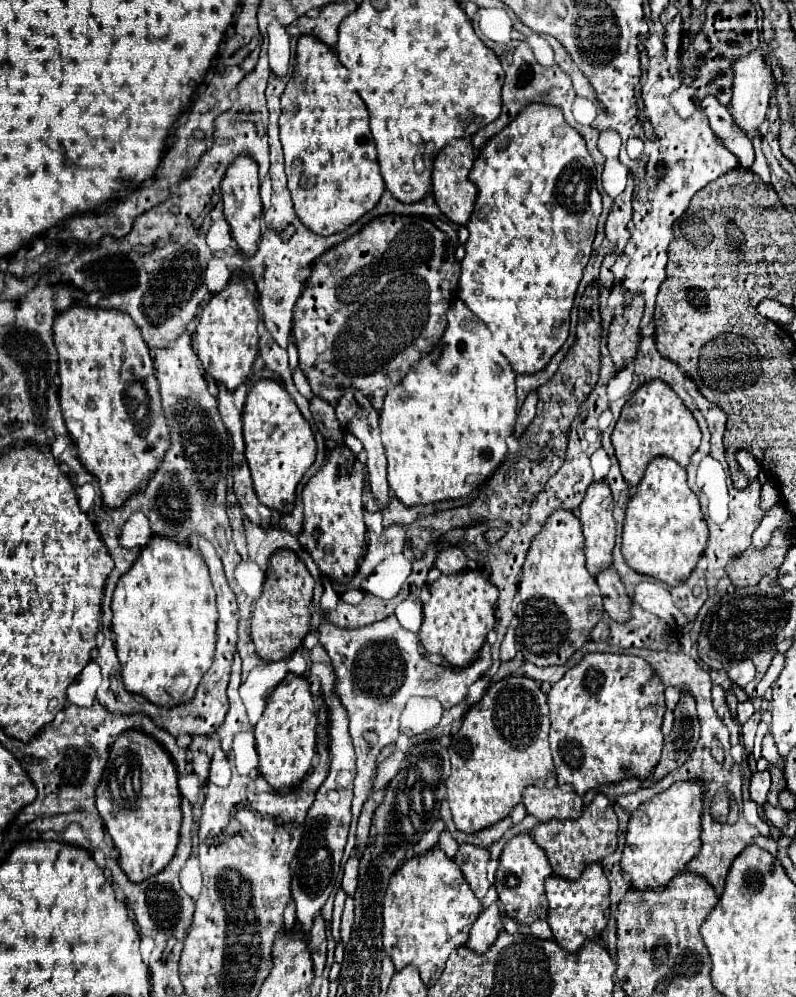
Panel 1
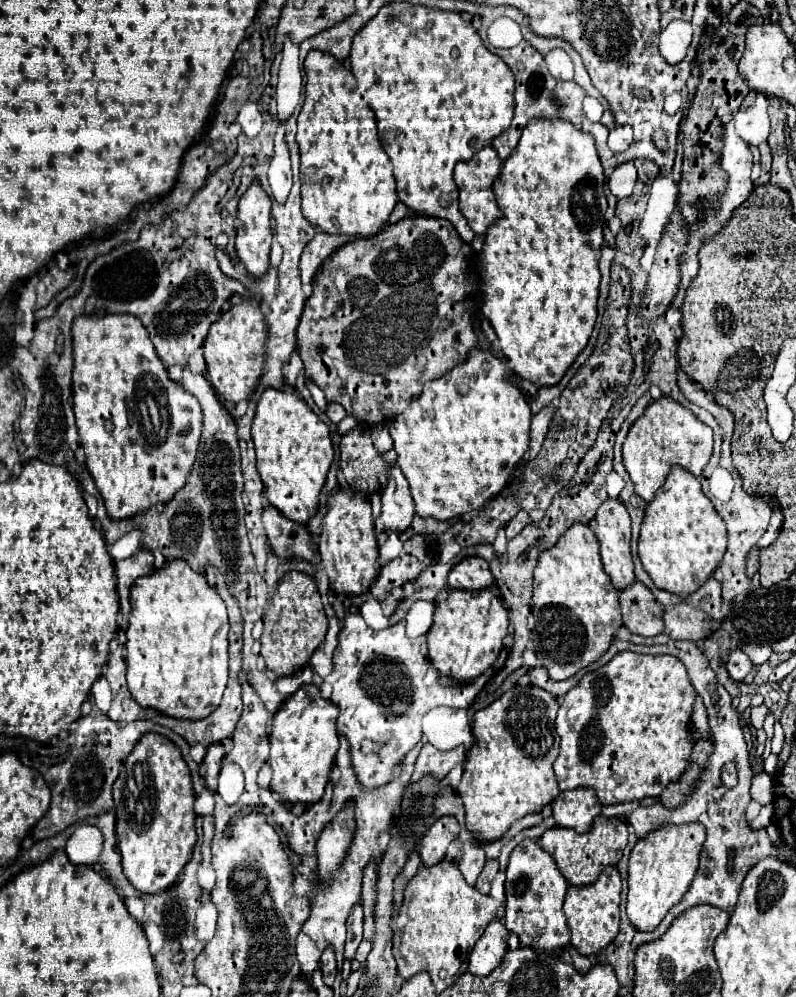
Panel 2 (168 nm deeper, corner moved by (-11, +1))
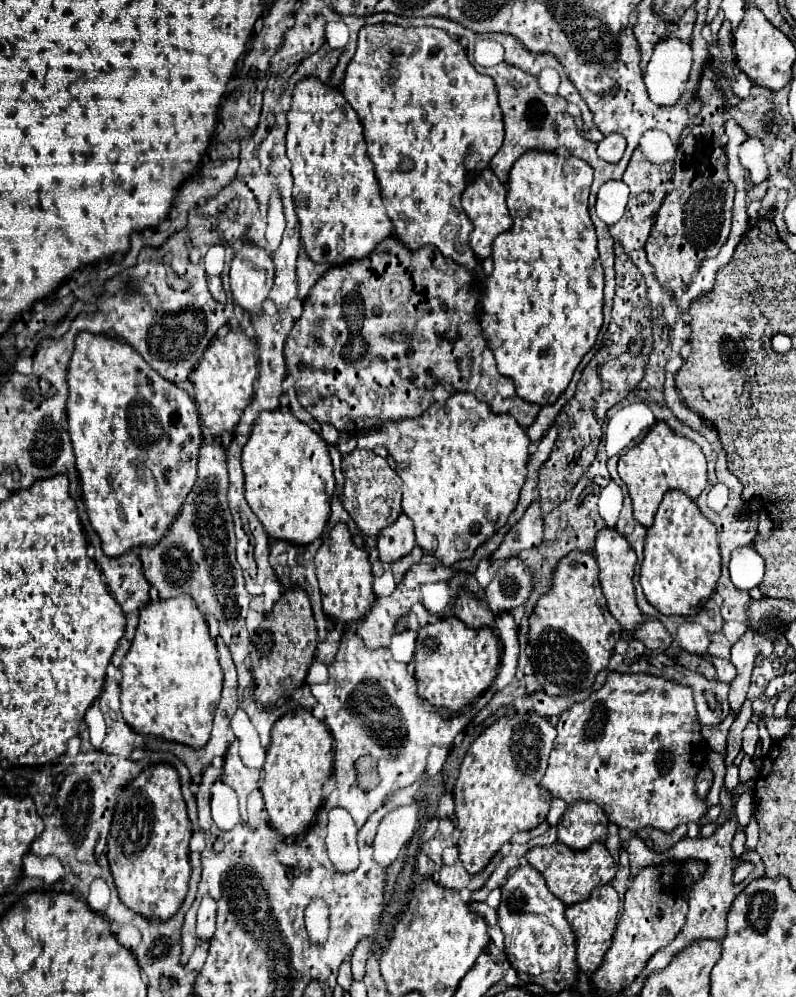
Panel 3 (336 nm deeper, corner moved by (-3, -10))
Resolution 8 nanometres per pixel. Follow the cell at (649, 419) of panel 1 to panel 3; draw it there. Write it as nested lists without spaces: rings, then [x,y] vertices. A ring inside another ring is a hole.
[[[658,422],[640,444],[630,448],[618,460],[618,474],[630,492],[632,506],[634,506],[634,518],[644,528],[652,526],[658,504],[662,502],[662,496],[668,490],[682,490],[696,502],[696,498],[708,484],[706,458],[700,446],[696,446],[688,438],[674,434],[664,422]]]

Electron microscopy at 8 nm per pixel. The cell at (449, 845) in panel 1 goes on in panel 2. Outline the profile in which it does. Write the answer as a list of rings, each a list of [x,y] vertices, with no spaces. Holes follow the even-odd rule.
[[[456,839],[454,843],[462,847],[462,857],[458,859],[458,867],[460,867],[466,883],[474,887],[474,885],[476,885],[476,879],[478,879],[482,867],[484,867],[484,863],[486,863],[484,849],[478,847],[478,845],[472,845],[472,843],[468,843],[468,841],[462,843],[460,839]]]

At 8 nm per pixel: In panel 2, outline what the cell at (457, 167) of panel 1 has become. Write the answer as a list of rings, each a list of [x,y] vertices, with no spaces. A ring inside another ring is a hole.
[[[488,145],[480,149],[470,161],[460,161],[454,167],[454,181],[460,191],[460,211],[476,235],[482,235],[500,217],[500,209],[496,205],[494,191],[492,191],[492,183],[500,173],[500,165],[502,161],[498,153]]]

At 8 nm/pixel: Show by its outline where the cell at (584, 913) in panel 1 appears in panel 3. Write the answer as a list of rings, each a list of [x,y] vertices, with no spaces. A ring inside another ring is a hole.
[[[612,884],[598,886],[590,894],[588,900],[566,908],[566,920],[570,922],[570,926],[576,934],[576,952],[578,952],[576,960],[578,960],[578,966],[582,972],[594,974],[600,968],[604,954],[608,952],[608,946],[612,944],[612,938],[614,938],[614,930],[618,924],[618,910],[620,910],[620,900],[618,900],[618,894]]]

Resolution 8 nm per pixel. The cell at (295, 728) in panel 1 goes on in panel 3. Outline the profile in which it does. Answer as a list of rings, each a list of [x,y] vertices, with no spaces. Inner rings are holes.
[[[296,710],[280,718],[272,728],[272,744],[266,752],[260,792],[270,826],[284,838],[300,836],[314,820],[322,804],[322,788],[332,774],[332,734],[310,710]]]

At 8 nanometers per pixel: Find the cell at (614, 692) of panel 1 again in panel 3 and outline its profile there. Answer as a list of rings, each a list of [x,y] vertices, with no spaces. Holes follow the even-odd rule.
[[[612,672],[612,674],[608,674],[608,680],[606,680],[606,684],[600,690],[592,692],[588,700],[584,700],[580,704],[574,704],[572,708],[568,708],[560,716],[560,722],[558,722],[556,730],[558,730],[558,736],[556,736],[556,742],[554,742],[554,750],[550,754],[548,768],[546,768],[546,774],[542,778],[542,786],[546,790],[550,790],[554,798],[564,800],[566,804],[574,804],[578,800],[582,800],[582,802],[594,802],[594,804],[598,804],[606,812],[606,816],[610,818],[612,824],[616,824],[620,828],[628,828],[628,830],[640,830],[640,828],[648,828],[650,826],[650,828],[656,828],[656,830],[662,830],[662,832],[672,832],[680,824],[688,824],[688,822],[696,822],[698,824],[706,816],[708,804],[698,798],[694,782],[696,782],[696,776],[698,776],[702,764],[706,762],[708,744],[702,738],[702,724],[696,718],[696,704],[694,704],[692,688],[668,682],[668,680],[658,678],[658,676]]]

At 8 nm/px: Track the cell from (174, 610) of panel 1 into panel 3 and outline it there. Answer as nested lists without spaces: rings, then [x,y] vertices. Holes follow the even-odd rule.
[[[184,594],[170,600],[156,600],[142,608],[136,636],[120,670],[120,710],[134,732],[160,736],[196,750],[210,740],[222,690],[222,668],[208,624],[192,598]]]

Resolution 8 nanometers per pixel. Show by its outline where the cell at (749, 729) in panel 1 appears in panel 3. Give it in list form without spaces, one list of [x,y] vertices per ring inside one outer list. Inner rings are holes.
[[[745,755],[741,764],[739,765],[739,781],[745,783],[752,780],[757,775],[757,769],[752,761],[752,758]]]

